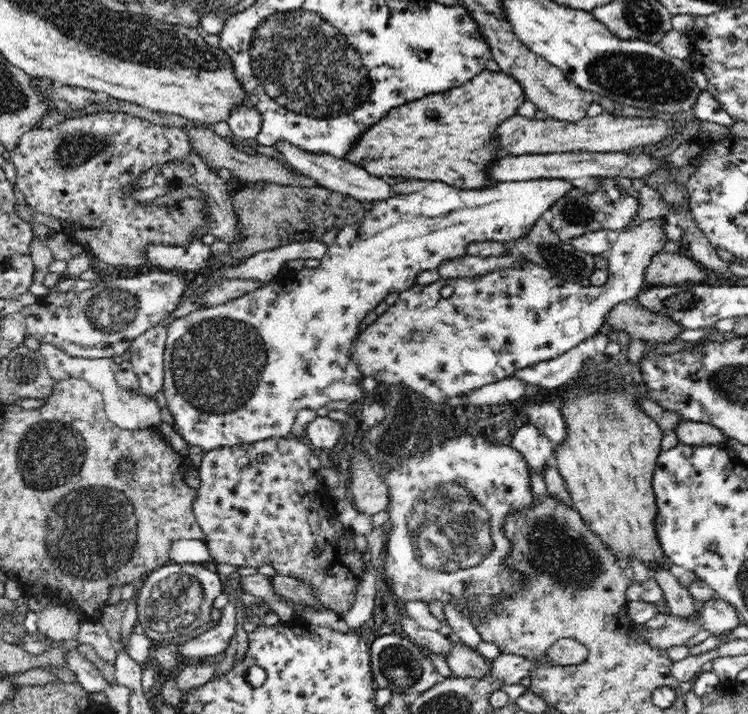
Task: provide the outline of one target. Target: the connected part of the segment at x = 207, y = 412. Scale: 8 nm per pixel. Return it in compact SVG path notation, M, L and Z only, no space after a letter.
M539 178L525 181L495 182L483 189L466 190L450 186L442 181L429 181L421 190L410 194L393 194L385 199L376 199L371 209L363 219L341 227L332 245L327 247L327 253L319 260L316 269L291 270L283 268L278 276L267 281L262 288L246 292L228 302L216 306L202 306L189 315L173 318L167 324L167 339L164 346L164 384L163 393L166 398L167 408L174 418L174 430L182 436L189 446L200 446L204 452L228 446L254 445L256 442L267 441L268 438L289 437L296 418L296 413L301 408L318 410L322 406L337 400L347 400L357 408L360 401L365 398L360 382L364 378L363 371L358 369L359 363L354 358L355 342L359 338L360 322L372 312L390 292L406 292L416 285L416 276L427 270L440 270L448 261L455 258L466 257L467 249L476 242L514 242L526 237L530 228L538 222L544 212L552 208L552 204L568 195L574 188L572 181L560 178Z

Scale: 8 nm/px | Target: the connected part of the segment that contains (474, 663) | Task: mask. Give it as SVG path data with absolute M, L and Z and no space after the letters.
M453 637L452 652L446 656L453 676L458 678L484 678L491 672L490 661L477 650Z

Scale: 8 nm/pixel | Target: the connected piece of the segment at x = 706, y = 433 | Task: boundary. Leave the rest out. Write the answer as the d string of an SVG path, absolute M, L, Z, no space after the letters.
M682 420L674 429L679 442L690 446L726 446L728 435L714 425Z

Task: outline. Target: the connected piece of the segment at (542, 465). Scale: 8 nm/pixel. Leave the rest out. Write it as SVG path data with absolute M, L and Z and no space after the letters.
M524 424L515 432L510 445L519 450L536 474L543 476L546 466L555 464L555 444L533 424Z

